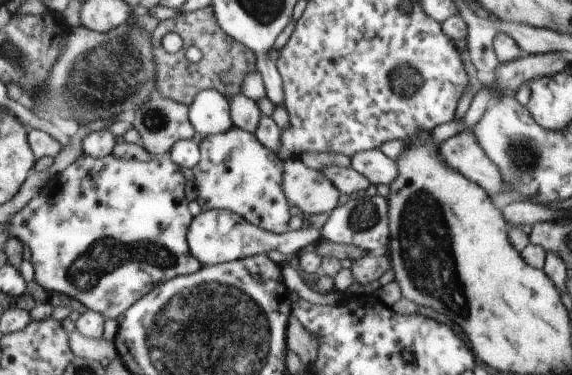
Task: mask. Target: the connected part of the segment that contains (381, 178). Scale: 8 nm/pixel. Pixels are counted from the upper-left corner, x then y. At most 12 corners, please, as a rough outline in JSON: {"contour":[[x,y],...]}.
{"contour":[[379,149],[361,151],[350,167],[376,187],[389,186],[397,165]]}

